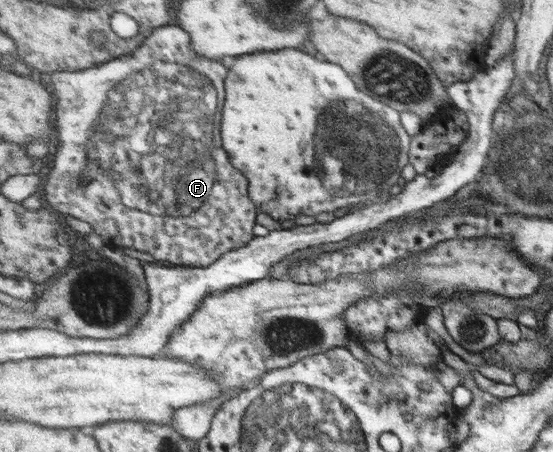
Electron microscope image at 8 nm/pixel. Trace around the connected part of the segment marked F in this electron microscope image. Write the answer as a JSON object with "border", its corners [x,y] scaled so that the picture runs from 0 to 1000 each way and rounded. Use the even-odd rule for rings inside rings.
{"border":[[[311,53],[311,58],[280,62],[278,71],[253,91],[253,97],[257,102],[246,111],[242,124],[228,124],[228,128],[217,124],[217,133],[199,128],[184,142],[139,153],[134,159],[107,155],[89,162],[89,175],[96,188],[94,206],[103,221],[99,274],[107,319],[105,338],[98,350],[98,369],[83,387],[76,407],[78,447],[98,458],[116,478],[127,476],[161,493],[170,513],[183,518],[197,542],[213,538],[222,546],[242,546],[246,553],[277,564],[286,582],[333,591],[374,591],[410,558],[443,546],[461,524],[459,500],[463,500],[463,469],[467,465],[465,451],[450,431],[450,398],[436,376],[421,365],[414,341],[401,327],[398,274],[401,274],[401,235],[405,235],[405,217],[409,217],[409,199],[405,199],[401,177],[409,177],[412,150],[401,137],[362,124],[349,108],[342,71],[336,71],[336,64],[329,62],[327,55]],[[264,292],[278,292],[278,314],[264,310]]]}

